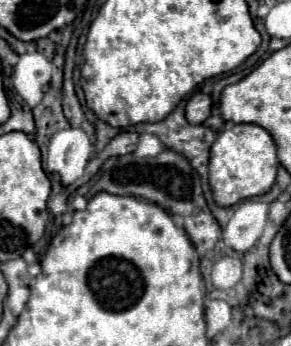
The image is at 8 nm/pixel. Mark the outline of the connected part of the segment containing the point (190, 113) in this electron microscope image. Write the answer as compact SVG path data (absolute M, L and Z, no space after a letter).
M198 91L198 93L194 93L188 99L186 119L192 125L200 125L200 123L204 123L208 119L210 111L212 111L212 97L206 95L206 93L202 93L202 91Z

